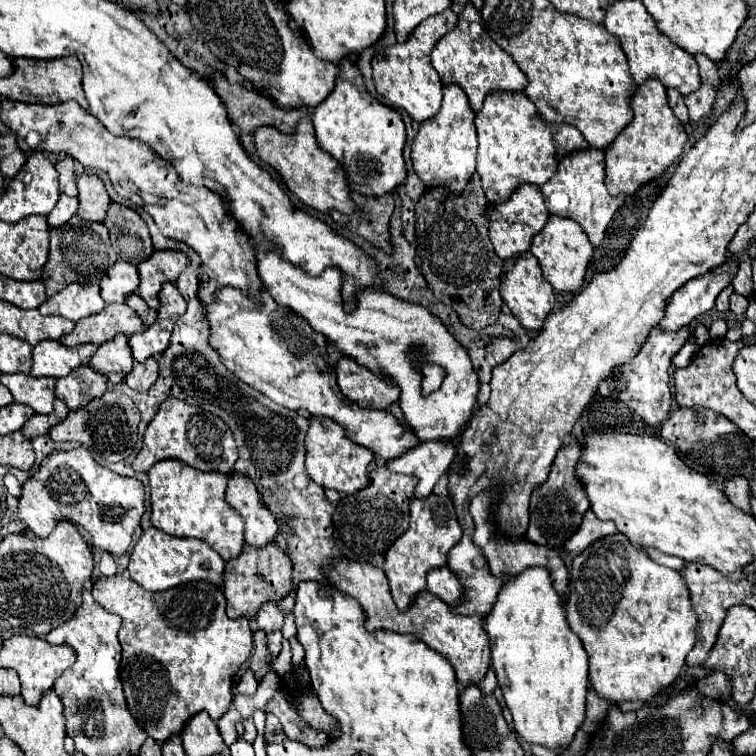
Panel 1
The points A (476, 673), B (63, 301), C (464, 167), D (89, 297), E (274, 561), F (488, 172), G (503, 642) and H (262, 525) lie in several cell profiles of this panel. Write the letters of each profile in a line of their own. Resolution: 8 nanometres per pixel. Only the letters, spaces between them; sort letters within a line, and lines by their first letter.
A
B D
C
E
F
G
H

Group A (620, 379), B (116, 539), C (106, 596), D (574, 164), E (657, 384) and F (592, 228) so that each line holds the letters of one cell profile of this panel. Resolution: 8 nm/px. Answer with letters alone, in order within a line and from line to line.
A E
B
C
D F

